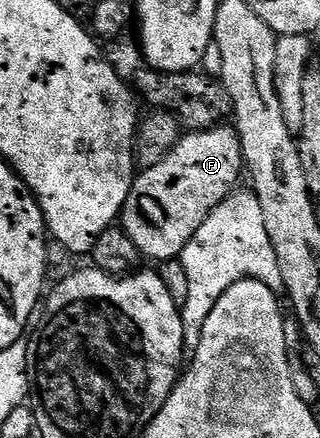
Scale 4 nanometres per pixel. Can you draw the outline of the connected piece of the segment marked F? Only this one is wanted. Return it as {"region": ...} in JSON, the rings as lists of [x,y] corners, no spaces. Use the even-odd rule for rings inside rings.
{"region":[[[227,127],[188,131],[157,166],[142,169],[136,175],[135,187],[121,209],[121,227],[133,238],[140,257],[158,262],[182,257],[183,248],[205,218],[232,195],[239,175],[244,175],[245,161],[238,131]]]}

